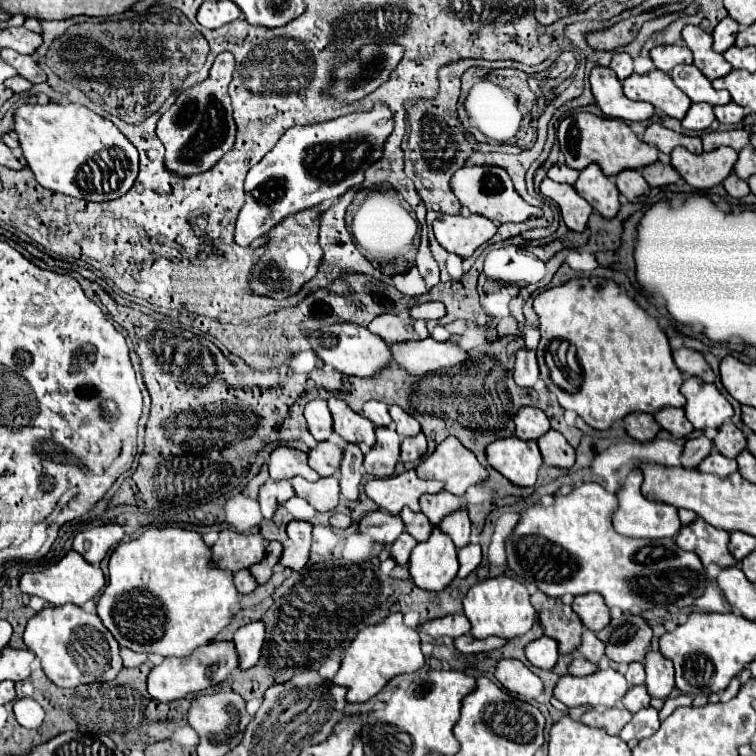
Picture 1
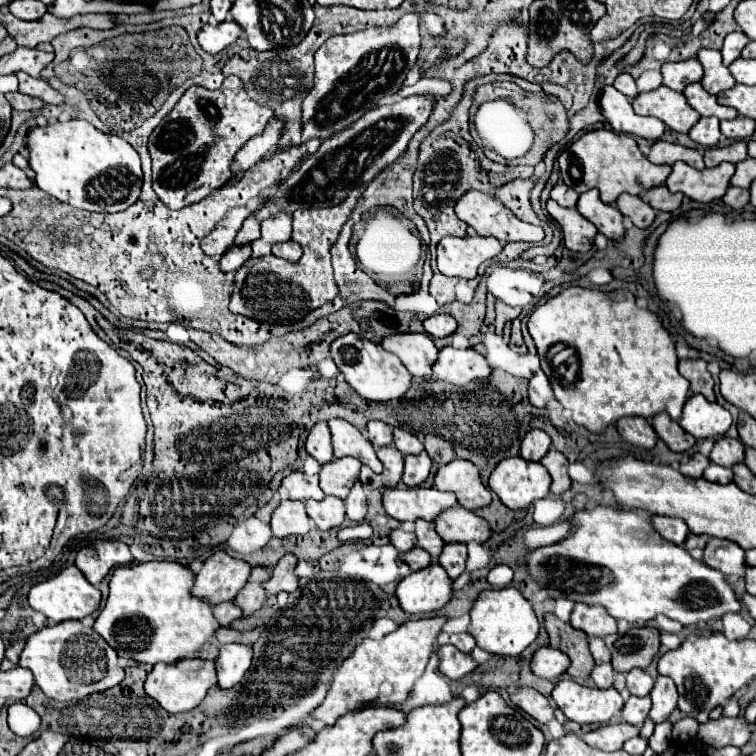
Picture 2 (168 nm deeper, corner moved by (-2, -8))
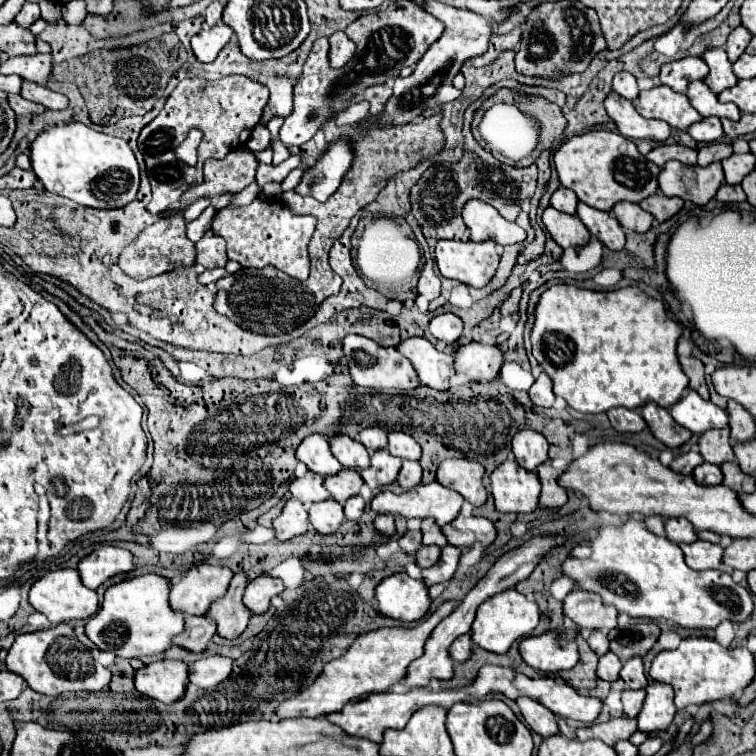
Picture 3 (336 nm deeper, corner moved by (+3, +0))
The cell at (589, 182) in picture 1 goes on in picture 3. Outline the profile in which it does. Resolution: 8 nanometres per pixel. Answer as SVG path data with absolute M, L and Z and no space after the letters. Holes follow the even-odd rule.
M580 201L576 215L590 229L590 233L596 239L600 239L608 249L620 251L624 247L624 229L616 221L616 217L612 217L608 211L598 211L598 209L586 205L584 201Z

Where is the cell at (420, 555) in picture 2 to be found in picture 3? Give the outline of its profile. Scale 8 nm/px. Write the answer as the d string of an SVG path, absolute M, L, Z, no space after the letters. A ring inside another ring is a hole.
M422 545L414 555L418 567L430 567L438 561L438 557L440 557L440 547L432 547L432 545Z

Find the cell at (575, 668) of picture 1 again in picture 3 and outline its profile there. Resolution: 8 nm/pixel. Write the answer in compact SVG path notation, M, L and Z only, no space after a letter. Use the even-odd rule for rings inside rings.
M606 653L606 655L600 657L596 673L604 681L614 681L614 679L618 679L620 669L622 669L622 661L614 653Z

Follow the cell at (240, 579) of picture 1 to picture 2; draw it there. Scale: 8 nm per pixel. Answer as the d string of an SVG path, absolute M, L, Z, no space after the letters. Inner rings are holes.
M227 601L227 603L215 605L213 615L217 617L219 627L229 627L235 619L241 617L241 609L237 609L237 605L233 605L233 601Z

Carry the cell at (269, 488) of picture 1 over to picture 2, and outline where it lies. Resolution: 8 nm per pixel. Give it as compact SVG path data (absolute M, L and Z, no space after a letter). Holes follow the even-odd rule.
M283 501L271 517L273 535L285 539L289 535L305 535L311 531L311 521L301 501Z

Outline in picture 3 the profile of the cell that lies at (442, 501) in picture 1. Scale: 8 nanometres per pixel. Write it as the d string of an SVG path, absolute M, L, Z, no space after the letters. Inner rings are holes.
M460 513L456 517L456 521L452 521L448 525L442 525L440 531L446 535L448 543L456 545L456 547L466 547L474 541L480 541L488 547L496 539L494 523L486 517L476 517L476 515L464 517Z

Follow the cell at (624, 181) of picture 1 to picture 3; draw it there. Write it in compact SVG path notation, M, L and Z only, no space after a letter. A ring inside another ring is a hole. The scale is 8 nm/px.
M628 201L616 203L612 213L616 215L616 219L624 229L636 231L636 233L646 233L654 221L654 217L648 211L640 209L638 203L628 203Z

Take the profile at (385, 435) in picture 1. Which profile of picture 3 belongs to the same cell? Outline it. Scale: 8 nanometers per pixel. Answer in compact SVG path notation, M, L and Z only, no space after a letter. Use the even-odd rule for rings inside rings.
M376 449L372 451L372 465L368 469L362 469L360 477L370 489L376 489L396 481L400 467L402 467L402 459L392 457L386 449Z

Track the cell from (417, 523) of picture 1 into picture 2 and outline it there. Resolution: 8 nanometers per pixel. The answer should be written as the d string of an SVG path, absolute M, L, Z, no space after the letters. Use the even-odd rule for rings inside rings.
M417 521L415 523L415 535L417 535L417 545L421 549L425 549L427 553L431 553L433 559L437 559L441 555L445 543L437 535L433 523L429 523L429 521Z

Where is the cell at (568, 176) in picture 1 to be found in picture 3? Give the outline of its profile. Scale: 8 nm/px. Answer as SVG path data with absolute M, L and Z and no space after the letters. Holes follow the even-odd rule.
M558 187L550 199L550 205L556 207L558 211L564 213L576 213L576 205L578 205L578 197L576 193L572 193L568 187Z

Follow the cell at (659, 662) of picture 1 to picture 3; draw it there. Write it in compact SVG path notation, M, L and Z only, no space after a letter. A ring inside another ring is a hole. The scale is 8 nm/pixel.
M654 681L646 687L646 701L638 715L638 729L646 733L658 733L672 723L674 713L676 705L672 701L672 685Z

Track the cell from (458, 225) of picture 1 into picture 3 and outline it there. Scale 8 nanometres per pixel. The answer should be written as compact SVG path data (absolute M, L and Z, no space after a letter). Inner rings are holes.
M448 241L436 243L436 263L444 277L472 287L484 287L498 267L494 241Z

